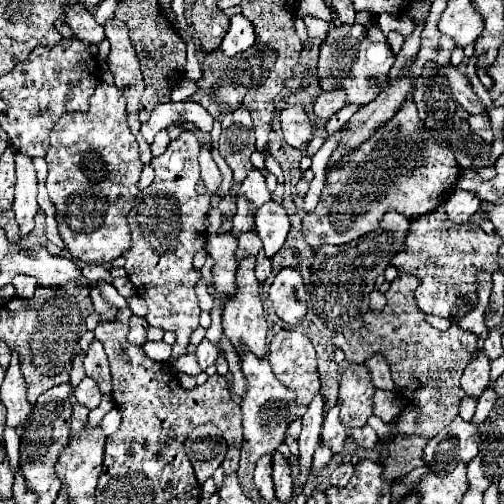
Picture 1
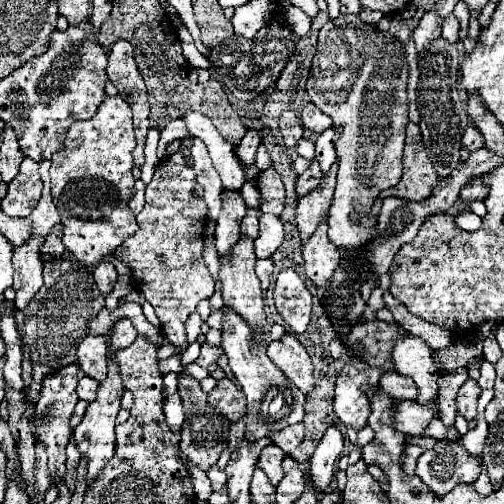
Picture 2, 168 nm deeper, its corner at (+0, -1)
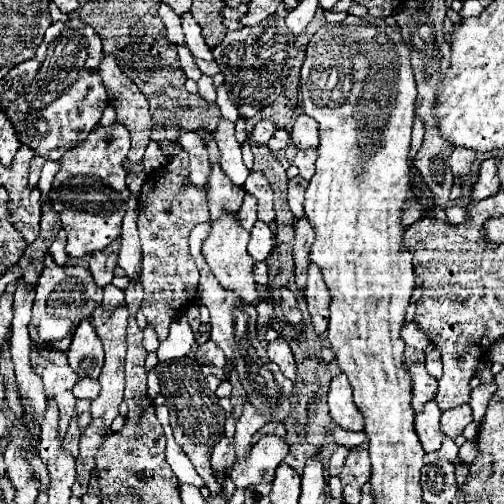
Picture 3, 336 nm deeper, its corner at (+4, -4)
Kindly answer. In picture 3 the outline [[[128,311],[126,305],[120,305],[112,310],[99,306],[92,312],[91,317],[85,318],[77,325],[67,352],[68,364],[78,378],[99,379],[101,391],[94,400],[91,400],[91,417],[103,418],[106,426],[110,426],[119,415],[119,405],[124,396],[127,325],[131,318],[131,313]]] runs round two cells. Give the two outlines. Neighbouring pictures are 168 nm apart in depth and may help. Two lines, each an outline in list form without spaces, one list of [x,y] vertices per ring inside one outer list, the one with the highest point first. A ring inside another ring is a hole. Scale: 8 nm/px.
[[[120,305],[116,309],[106,310],[103,306],[99,306],[92,312],[91,319],[94,328],[100,340],[103,343],[105,354],[104,366],[102,366],[99,379],[101,391],[94,400],[91,400],[91,417],[103,418],[106,426],[110,426],[115,417],[119,415],[119,405],[122,403],[124,396],[124,362],[127,354],[127,325],[131,318],[126,305]]]
[[[91,317],[79,323],[68,348],[67,359],[78,378],[98,378],[104,366],[103,343],[95,331]]]

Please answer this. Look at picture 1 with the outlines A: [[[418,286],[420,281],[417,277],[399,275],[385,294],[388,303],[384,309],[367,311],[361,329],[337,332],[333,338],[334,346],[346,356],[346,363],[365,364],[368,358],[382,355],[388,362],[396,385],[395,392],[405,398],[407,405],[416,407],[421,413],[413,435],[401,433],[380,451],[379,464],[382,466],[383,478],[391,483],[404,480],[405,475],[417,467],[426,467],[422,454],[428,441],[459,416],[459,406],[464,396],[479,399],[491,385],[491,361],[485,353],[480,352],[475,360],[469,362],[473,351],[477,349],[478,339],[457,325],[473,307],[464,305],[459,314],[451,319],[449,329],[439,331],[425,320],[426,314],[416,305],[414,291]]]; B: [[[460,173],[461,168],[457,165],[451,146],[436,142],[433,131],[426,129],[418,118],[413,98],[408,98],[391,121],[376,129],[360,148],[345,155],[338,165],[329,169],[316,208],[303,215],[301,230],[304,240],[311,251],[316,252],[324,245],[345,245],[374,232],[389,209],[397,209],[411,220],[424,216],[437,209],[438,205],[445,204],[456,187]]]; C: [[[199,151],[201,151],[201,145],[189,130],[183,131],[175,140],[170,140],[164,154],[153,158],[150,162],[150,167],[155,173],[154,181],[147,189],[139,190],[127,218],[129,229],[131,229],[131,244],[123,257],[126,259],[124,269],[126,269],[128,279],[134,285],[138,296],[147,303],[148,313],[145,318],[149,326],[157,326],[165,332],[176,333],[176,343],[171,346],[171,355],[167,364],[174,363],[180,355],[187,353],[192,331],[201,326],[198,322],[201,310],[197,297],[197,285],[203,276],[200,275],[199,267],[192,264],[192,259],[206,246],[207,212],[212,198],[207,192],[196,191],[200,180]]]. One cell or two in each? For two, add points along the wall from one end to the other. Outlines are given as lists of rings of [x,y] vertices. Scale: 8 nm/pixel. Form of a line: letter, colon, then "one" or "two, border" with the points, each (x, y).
A: two, border (469, 362), (459, 380), (459, 386), (465, 395)
B: one
C: one

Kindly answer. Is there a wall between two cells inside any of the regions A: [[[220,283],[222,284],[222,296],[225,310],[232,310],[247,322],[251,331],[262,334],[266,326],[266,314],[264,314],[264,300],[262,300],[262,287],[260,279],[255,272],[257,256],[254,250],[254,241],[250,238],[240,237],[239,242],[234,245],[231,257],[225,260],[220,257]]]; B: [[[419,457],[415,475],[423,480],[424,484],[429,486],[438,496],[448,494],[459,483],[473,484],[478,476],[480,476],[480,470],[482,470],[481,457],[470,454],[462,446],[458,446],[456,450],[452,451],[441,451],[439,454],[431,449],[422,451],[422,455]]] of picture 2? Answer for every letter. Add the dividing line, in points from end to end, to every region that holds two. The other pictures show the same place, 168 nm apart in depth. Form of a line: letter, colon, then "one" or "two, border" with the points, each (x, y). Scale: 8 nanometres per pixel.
A: one
B: one

